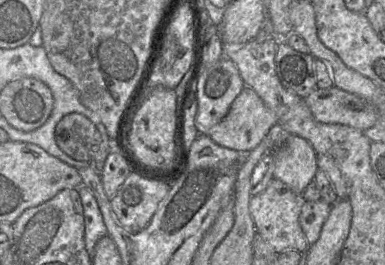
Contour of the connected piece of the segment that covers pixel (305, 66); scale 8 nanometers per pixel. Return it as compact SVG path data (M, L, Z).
M286 41L280 42L275 55L275 69L282 86L301 99L318 89L315 58L294 50Z

